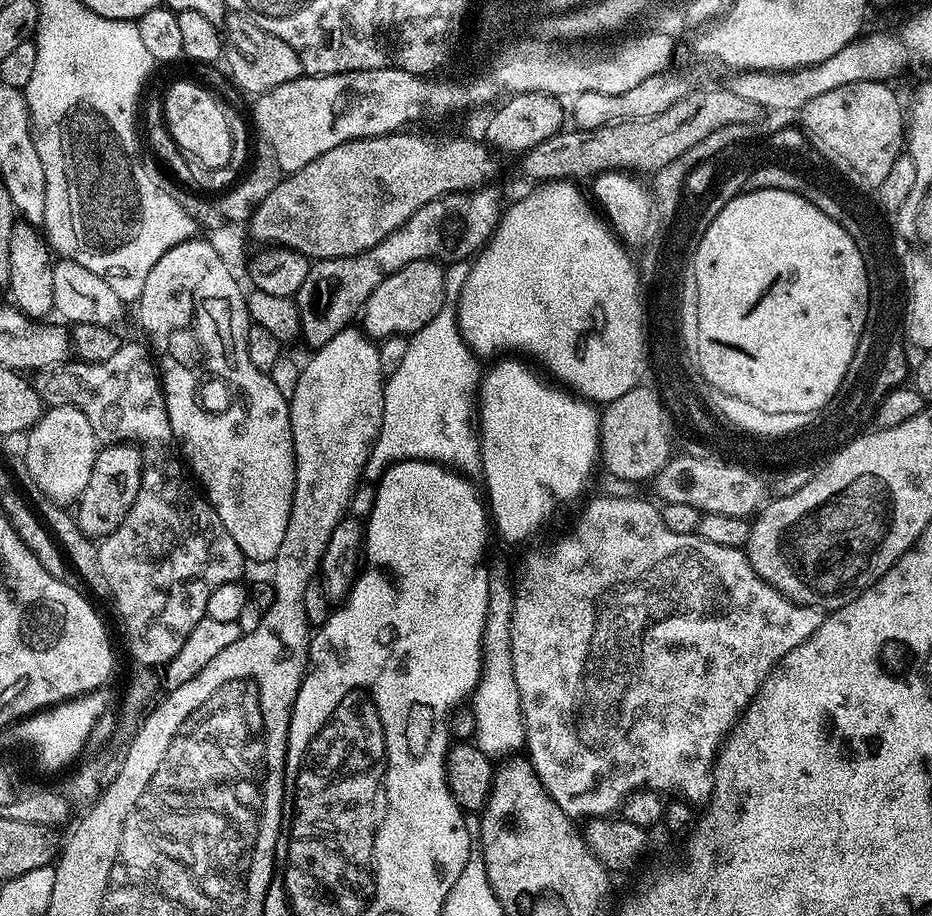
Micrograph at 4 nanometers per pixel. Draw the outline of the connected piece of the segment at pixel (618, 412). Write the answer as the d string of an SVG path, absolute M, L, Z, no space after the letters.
M634 391L612 405L606 418L601 418L600 446L606 472L618 478L648 476L664 464L668 452L668 423L657 404L656 396L648 391Z

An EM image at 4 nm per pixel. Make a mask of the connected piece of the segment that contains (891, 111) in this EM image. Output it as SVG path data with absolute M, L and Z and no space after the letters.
M863 80L862 82L850 82L850 86L838 86L838 90L826 90L826 94L818 94L818 98L810 98L810 102L806 102L806 106L800 109L798 113L798 119L800 119L800 122L798 122L799 127L814 145L827 151L837 150L841 156L847 156L856 165L856 168L860 169L860 172L863 172L865 176L869 176L871 181L882 181L882 178L886 178L886 174L890 174L894 162L906 148L906 112L905 109L904 112L900 109L899 98L887 87L889 87L887 83L878 80Z

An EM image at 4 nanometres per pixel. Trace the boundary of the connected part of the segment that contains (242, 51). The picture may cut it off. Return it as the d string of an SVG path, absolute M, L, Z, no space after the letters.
M239 14L225 15L222 25L224 37L223 63L228 63L228 72L232 80L244 92L263 94L274 90L274 86L282 86L282 82L296 80L302 75L300 59L282 38L274 38L266 30L254 26L250 18Z

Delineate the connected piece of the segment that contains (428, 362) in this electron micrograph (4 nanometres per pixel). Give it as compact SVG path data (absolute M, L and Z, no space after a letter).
M445 306L438 310L438 314L434 314L434 318L426 322L426 326L422 326L422 330L411 333L403 361L398 370L387 377L384 386L382 426L376 441L372 443L372 452L368 455L362 473L365 481L379 481L380 475L399 460L433 460L436 464L463 470L468 474L480 472L480 438L474 427L474 397L482 379L482 368L476 363L476 353L468 347L460 333L455 307Z

